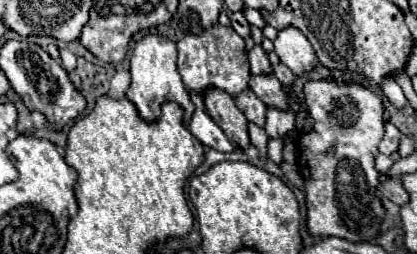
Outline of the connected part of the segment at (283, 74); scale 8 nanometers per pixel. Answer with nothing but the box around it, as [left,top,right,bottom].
[273,62,295,84]

